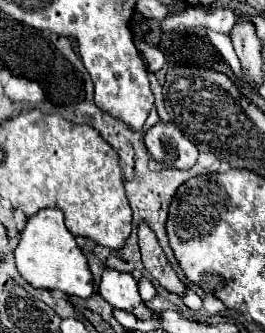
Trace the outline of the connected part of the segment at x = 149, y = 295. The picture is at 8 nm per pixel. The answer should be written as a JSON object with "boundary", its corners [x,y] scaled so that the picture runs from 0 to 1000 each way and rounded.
{"boundary":[[[536,835],[536,841],[521,847],[521,871],[528,871],[528,889],[536,889],[543,907],[566,907],[566,901],[589,889],[581,853],[574,853],[566,841],[551,841],[551,835]]]}

